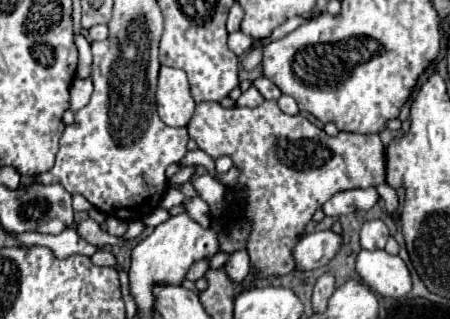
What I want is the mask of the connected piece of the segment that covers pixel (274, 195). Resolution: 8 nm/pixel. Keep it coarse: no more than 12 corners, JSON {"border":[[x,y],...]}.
{"border":[[274,100],[200,102],[188,134],[240,172],[260,280],[338,192],[386,180],[378,134],[332,138]]}

